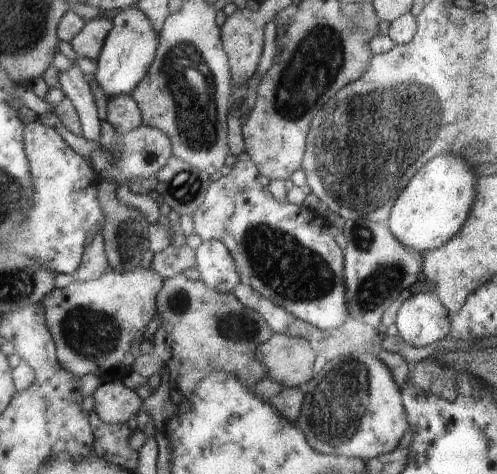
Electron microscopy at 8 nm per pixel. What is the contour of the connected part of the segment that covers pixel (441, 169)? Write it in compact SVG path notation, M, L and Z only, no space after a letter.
M436 156L436 160L429 160L421 169L420 176L412 178L412 184L408 184L408 192L402 192L391 208L388 227L404 246L415 248L417 251L434 251L448 243L457 232L462 230L467 216L471 212L471 206L478 198L478 176L473 172L474 168L454 156Z

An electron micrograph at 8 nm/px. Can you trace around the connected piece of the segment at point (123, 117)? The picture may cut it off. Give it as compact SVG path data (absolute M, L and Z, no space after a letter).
M133 94L108 100L108 121L120 136L130 135L145 124L143 110Z

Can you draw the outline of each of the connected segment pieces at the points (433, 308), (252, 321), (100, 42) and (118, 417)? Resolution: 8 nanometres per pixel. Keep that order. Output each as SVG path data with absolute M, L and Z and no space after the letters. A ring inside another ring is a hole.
M434 293L407 295L397 312L399 336L414 347L442 340L451 332L448 312Z
M180 273L165 280L157 303L162 325L154 338L154 349L150 350L150 366L162 374L168 368L172 400L181 408L212 370L232 373L250 390L268 374L264 364L256 360L255 348L266 343L274 333L255 309L249 309L233 293L220 293L203 279L192 280ZM180 332L186 334L180 338Z
M97 16L87 21L84 30L72 42L78 56L98 62L114 27L114 18Z
M122 379L106 381L95 391L94 396L97 400L96 412L107 423L127 423L144 410L144 400L137 391L126 386Z

